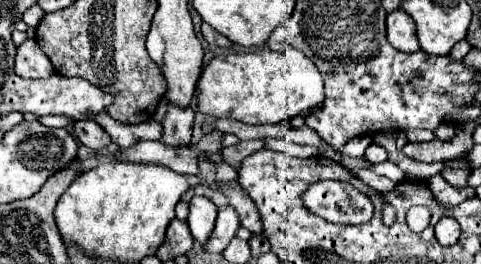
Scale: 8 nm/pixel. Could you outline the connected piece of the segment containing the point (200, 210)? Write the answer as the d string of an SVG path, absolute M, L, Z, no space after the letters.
M193 196L193 200L189 202L189 228L191 234L197 242L201 242L203 246L207 244L213 228L215 228L215 218L217 218L217 206L203 196Z

